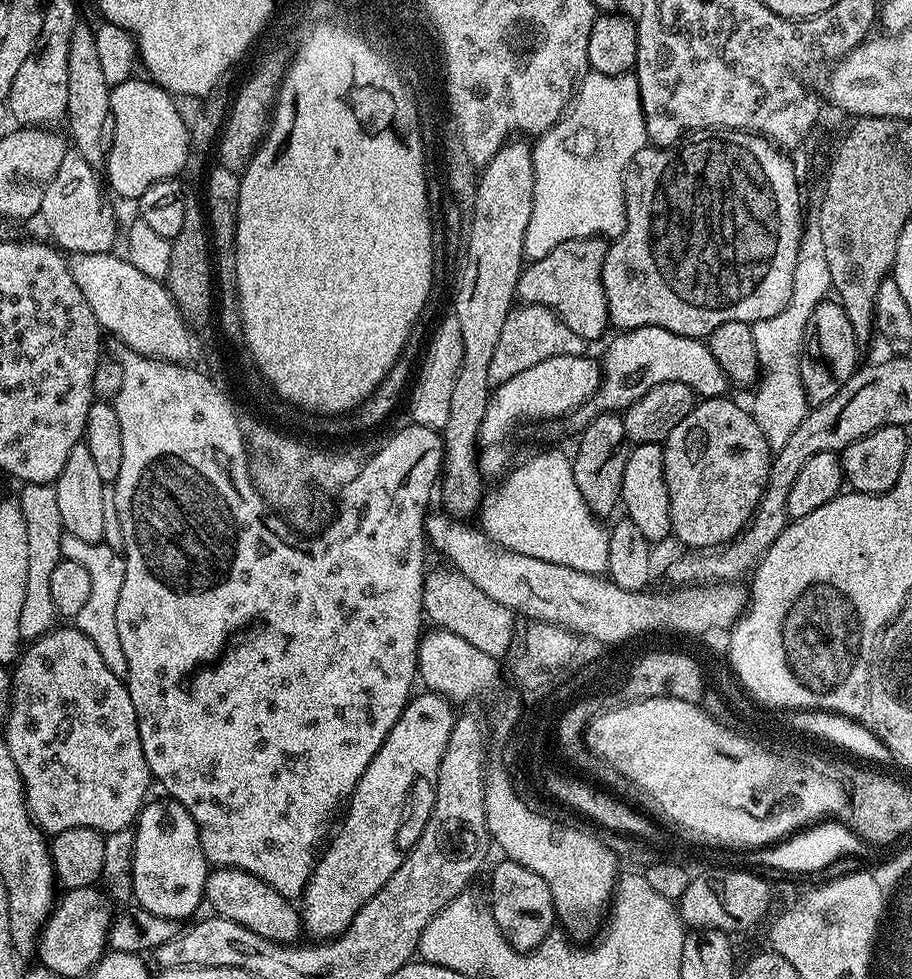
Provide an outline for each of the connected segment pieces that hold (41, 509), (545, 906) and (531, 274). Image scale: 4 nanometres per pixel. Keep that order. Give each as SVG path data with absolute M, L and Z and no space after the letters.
M28 483L18 493L20 509L26 518L27 532L27 580L26 594L23 595L22 609L19 614L19 634L26 642L51 631L57 623L56 607L51 597L50 573L57 566L62 552L64 539L64 523L59 513L57 490L53 483Z
M507 858L501 861L492 872L490 911L506 942L520 952L529 952L538 947L546 937L553 935L554 925L557 923L550 888L546 882L542 882L542 878L538 878L538 874L534 874L534 870L526 870L526 866Z
M600 238L570 240L554 246L546 258L531 261L521 271L517 297L525 304L546 304L553 308L586 342L598 339L610 328L608 292L604 289L605 251L605 241Z

